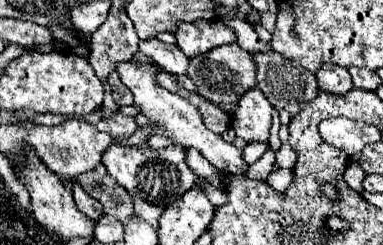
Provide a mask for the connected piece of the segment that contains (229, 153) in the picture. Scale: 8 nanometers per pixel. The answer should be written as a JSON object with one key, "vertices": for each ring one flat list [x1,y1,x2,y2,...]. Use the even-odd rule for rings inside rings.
{"vertices":[[136,53,136,57,132,61,120,63,116,67,116,71,120,73,122,83,134,93,134,105,142,111,142,115,146,115,150,119,150,125,148,127,138,127,138,131,132,137,128,137,124,141,118,141,118,145,134,147,134,145,146,143,152,135,162,135,162,137,168,137,176,145,182,145,186,149,190,149,190,147,198,149,216,169,220,169,224,173,246,173,248,165,242,161,242,151,238,151,232,143,226,143,220,135,208,131,202,123,202,117,200,117,198,109,194,109,186,99,182,99,178,95,172,95,170,91,158,87,154,83,156,69,154,67,142,67,142,63,152,63,152,61,148,57,142,57,142,53]]}

